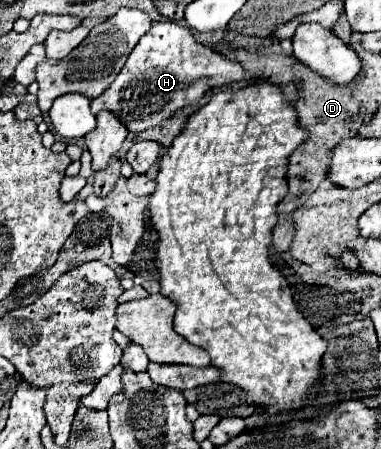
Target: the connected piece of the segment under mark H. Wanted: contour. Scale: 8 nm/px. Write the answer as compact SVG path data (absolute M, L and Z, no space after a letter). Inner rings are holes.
M153 22L149 32L141 36L139 44L129 54L115 84L91 100L91 110L97 114L107 108L127 126L127 130L139 134L151 126L159 126L183 106L195 104L209 88L221 86L229 80L239 80L243 74L245 70L241 64L231 62L221 52L213 52L211 48L199 44L189 28L155 28ZM137 88L139 94L129 94Z

